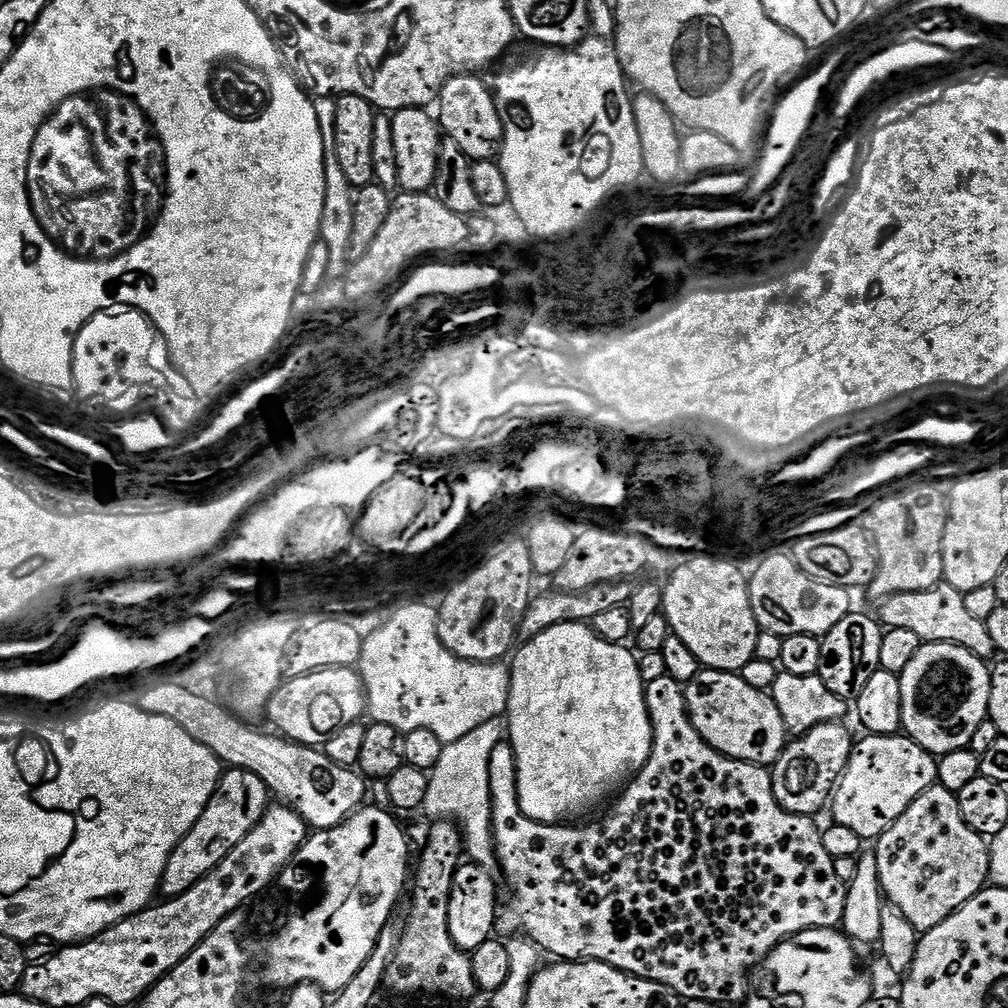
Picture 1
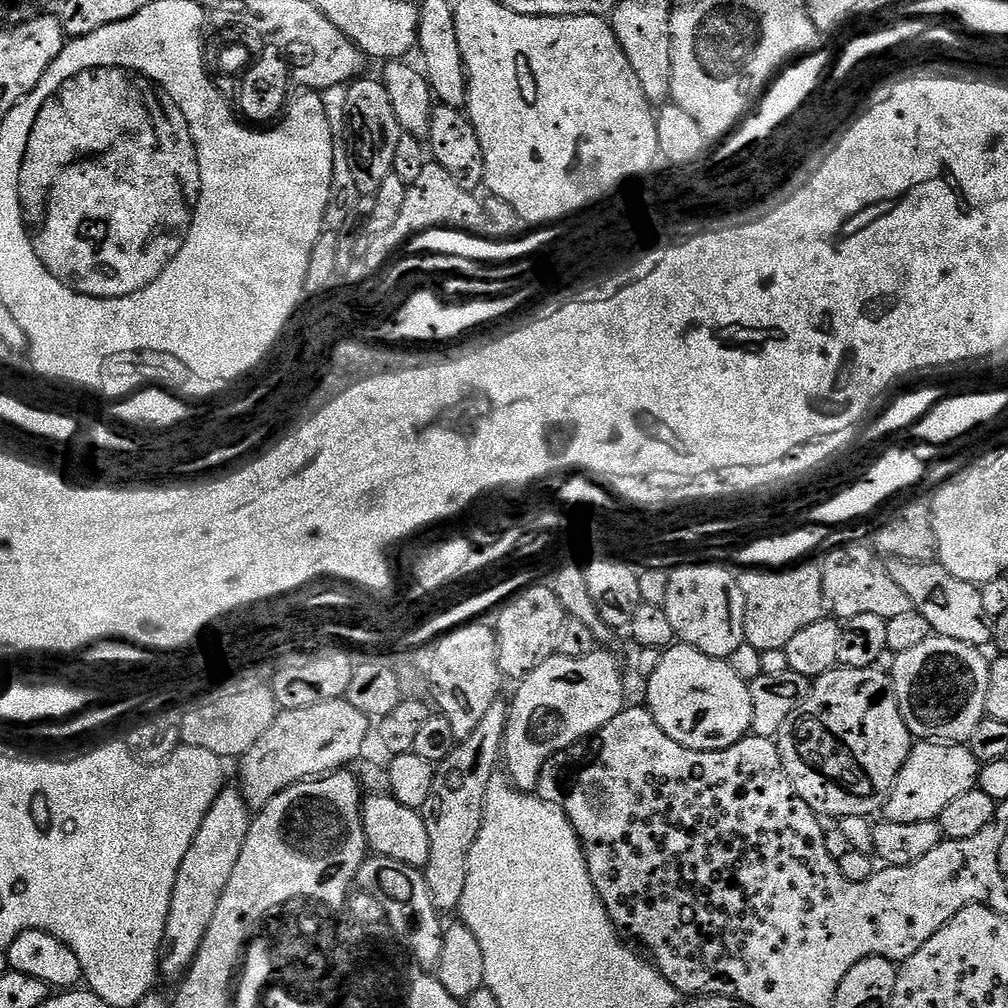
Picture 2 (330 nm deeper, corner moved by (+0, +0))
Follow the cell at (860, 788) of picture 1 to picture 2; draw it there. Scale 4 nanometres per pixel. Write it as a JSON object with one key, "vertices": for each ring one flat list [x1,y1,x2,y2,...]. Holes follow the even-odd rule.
{"vertices":[[922,740,913,743,912,752,906,758,902,770,892,787,892,793,882,809,883,819,890,822,939,821,942,810,977,787,982,765,974,758,971,747,963,743,950,744]]}

